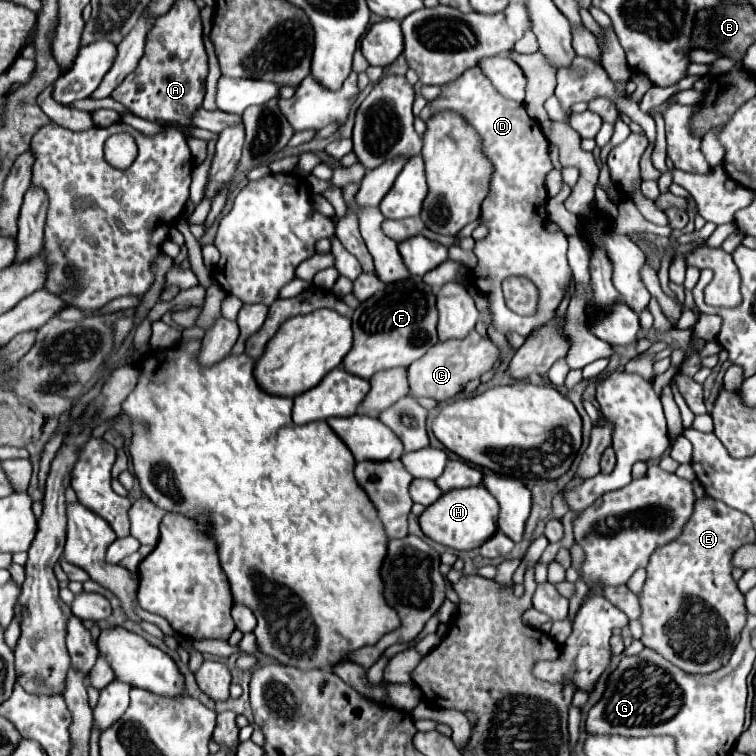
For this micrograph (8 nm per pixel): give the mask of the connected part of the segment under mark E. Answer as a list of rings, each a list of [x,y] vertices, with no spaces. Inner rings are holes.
[[[706,496],[704,500],[696,500],[694,514],[690,516],[688,524],[680,540],[658,548],[652,554],[650,564],[646,566],[646,582],[640,594],[640,624],[642,624],[642,644],[656,650],[660,656],[682,668],[684,672],[698,672],[708,674],[716,668],[722,668],[736,644],[740,642],[740,632],[746,626],[746,608],[744,608],[744,594],[738,590],[736,582],[732,580],[732,554],[742,544],[752,544],[752,520],[738,510],[728,508]]]

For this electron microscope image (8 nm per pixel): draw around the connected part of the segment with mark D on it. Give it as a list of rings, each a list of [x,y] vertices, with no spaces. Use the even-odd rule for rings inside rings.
[[[478,66],[468,68],[460,78],[442,86],[440,96],[430,102],[430,112],[434,116],[436,112],[444,112],[444,110],[460,114],[480,134],[482,150],[494,166],[494,172],[492,172],[492,178],[490,178],[490,190],[488,190],[488,196],[481,205],[480,214],[482,224],[488,228],[488,236],[484,240],[478,240],[476,246],[474,246],[474,254],[478,258],[478,264],[472,268],[474,286],[488,298],[490,312],[492,312],[492,324],[498,332],[502,332],[502,334],[518,332],[522,336],[528,336],[534,326],[540,326],[554,316],[558,304],[564,298],[564,288],[574,278],[572,268],[570,268],[568,258],[566,258],[566,250],[568,250],[566,234],[562,234],[562,232],[550,234],[544,228],[544,224],[548,220],[548,214],[546,214],[548,196],[546,196],[544,180],[546,180],[546,174],[552,170],[552,162],[550,162],[550,156],[548,156],[548,140],[542,134],[538,122],[534,122],[526,114],[524,104],[500,96],[500,92],[496,92],[492,82],[488,80],[488,76]],[[508,276],[526,276],[538,286],[538,290],[540,290],[540,310],[538,310],[536,316],[524,318],[524,316],[518,316],[518,314],[514,314],[512,310],[506,308],[504,296],[502,296],[502,280],[508,278]]]

